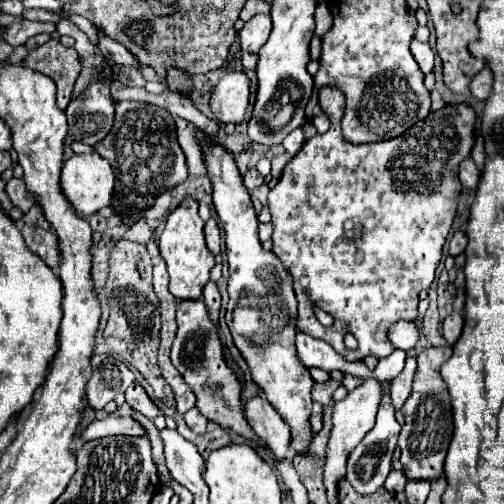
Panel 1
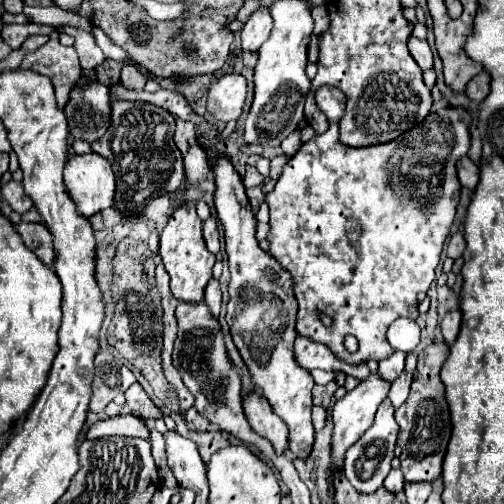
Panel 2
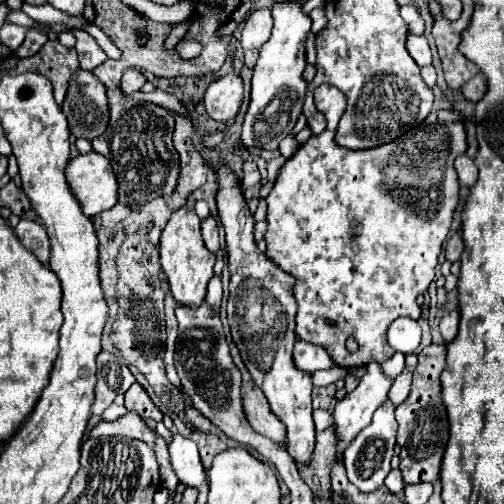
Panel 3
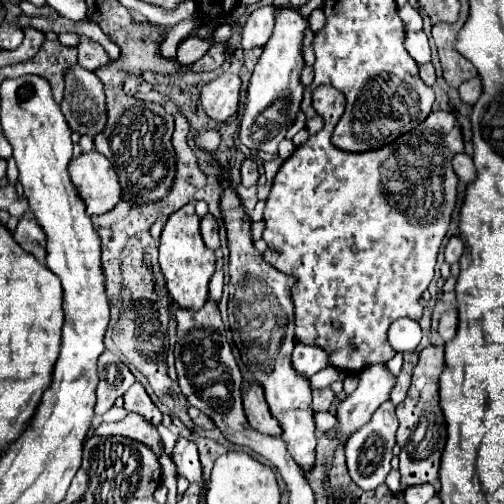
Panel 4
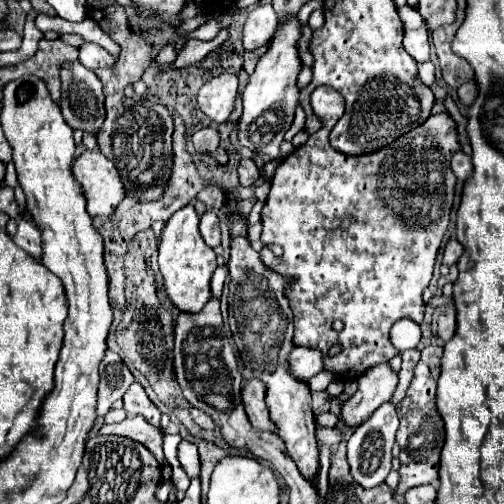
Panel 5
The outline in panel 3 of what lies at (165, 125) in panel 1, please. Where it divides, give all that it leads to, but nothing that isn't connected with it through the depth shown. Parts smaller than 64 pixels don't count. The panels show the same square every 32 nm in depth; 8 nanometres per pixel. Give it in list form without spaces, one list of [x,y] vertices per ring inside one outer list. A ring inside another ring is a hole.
[[[108,92],[110,124],[92,148],[110,160],[118,180],[118,202],[142,208],[154,196],[170,196],[180,180],[180,156],[172,144],[174,116],[156,104],[136,102],[122,92]]]

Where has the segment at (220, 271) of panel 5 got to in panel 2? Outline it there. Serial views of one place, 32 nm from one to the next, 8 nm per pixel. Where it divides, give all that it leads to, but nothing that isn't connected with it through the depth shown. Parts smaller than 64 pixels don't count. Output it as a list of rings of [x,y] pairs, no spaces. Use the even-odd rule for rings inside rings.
[[[210,280],[204,290],[204,302],[210,308],[214,318],[218,318],[218,314],[220,314],[220,298],[222,298],[222,292],[218,286],[218,280]]]

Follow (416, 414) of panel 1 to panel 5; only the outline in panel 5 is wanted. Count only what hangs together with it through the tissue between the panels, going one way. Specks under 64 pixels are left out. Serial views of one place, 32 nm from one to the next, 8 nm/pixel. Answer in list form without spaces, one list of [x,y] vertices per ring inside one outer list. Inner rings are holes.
[[[426,346],[422,350],[420,362],[414,368],[412,386],[406,392],[406,398],[396,406],[400,428],[396,432],[396,442],[400,444],[400,484],[396,494],[404,494],[408,488],[434,484],[438,482],[438,462],[444,446],[444,422],[436,408],[436,382],[440,376],[442,346]]]

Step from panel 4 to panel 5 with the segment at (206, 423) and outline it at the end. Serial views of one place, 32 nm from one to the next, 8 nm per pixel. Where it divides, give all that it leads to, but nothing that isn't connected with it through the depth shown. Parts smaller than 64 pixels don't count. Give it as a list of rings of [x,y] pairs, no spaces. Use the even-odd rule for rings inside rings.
[[[190,408],[190,414],[192,414],[192,420],[194,420],[200,428],[206,428],[206,430],[214,430],[214,428],[216,428],[214,420],[212,420],[208,414],[204,414],[202,410],[198,410],[198,408]]]

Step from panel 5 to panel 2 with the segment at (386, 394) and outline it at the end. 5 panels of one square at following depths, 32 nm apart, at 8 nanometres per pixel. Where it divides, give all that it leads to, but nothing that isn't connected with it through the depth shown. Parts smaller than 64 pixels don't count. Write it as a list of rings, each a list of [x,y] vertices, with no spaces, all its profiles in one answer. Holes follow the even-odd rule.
[[[370,359],[366,364],[368,368],[370,368],[370,376],[368,376],[366,380],[362,380],[362,382],[360,382],[352,392],[348,392],[342,400],[338,400],[338,402],[334,404],[334,412],[332,412],[334,432],[332,432],[332,444],[330,444],[330,468],[328,468],[330,498],[334,498],[334,486],[332,486],[334,474],[344,470],[344,456],[346,456],[348,448],[350,448],[352,444],[356,444],[356,440],[360,440],[360,436],[362,436],[362,434],[364,434],[364,432],[374,424],[374,416],[376,416],[378,404],[386,398],[388,388],[390,388],[390,382],[382,380],[382,378],[376,374],[378,360]]]

